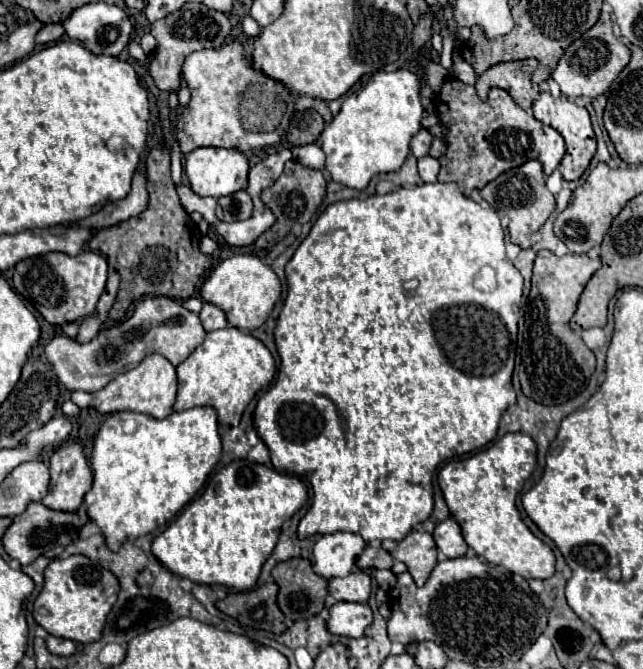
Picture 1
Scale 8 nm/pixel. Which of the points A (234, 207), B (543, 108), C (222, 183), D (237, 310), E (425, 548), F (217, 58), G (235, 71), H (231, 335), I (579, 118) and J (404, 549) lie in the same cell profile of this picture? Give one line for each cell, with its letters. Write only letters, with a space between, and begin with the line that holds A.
A
B I
C
D
E J
F G
H

